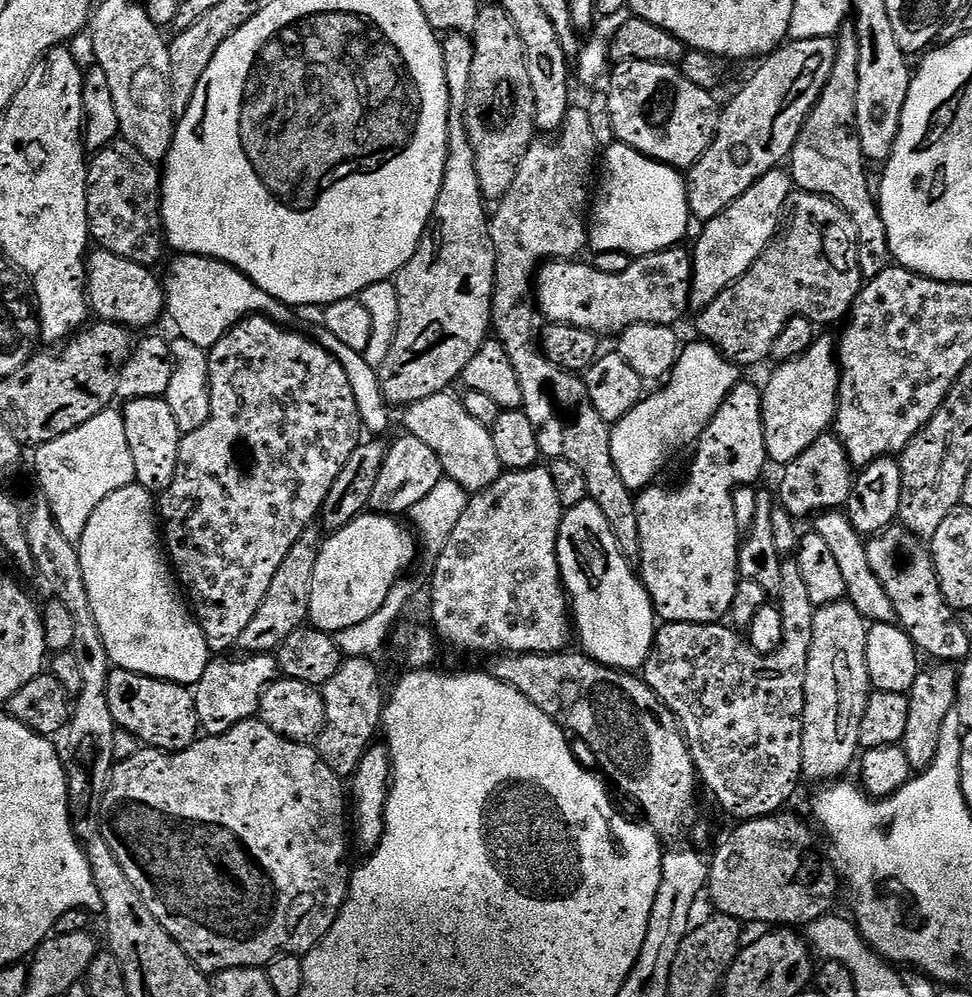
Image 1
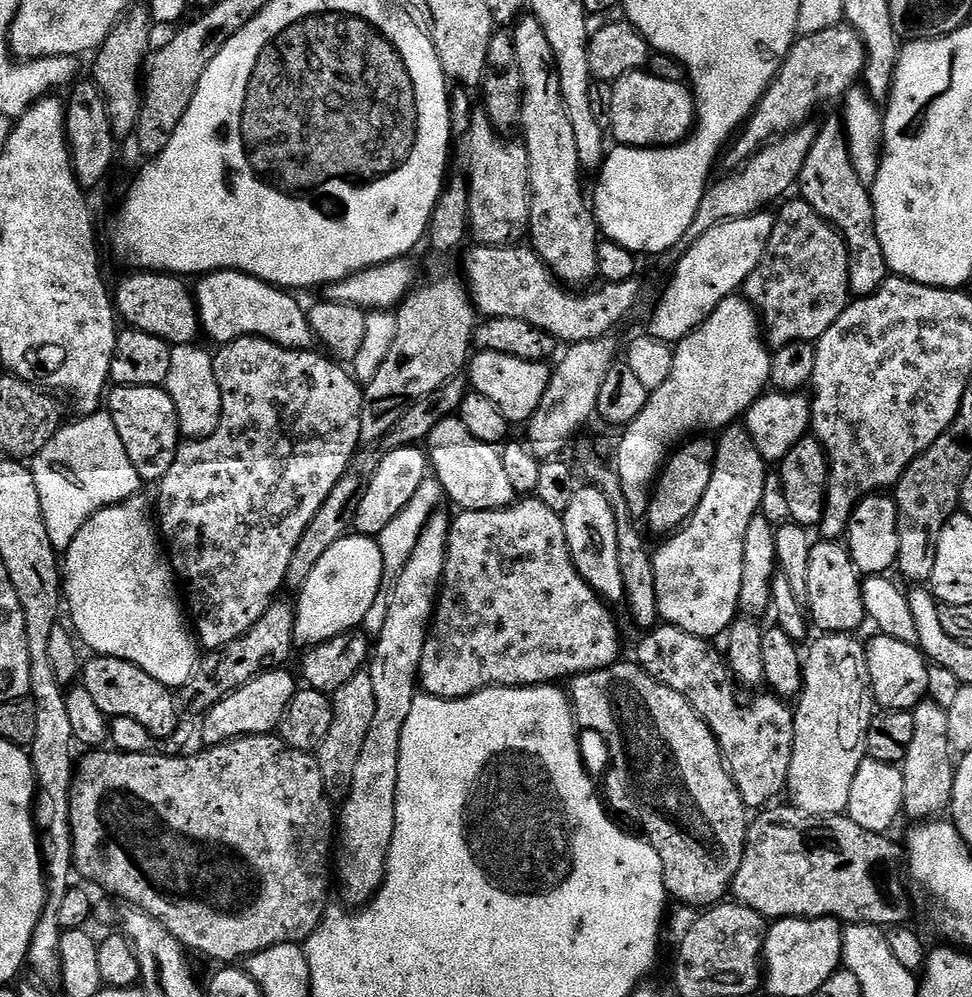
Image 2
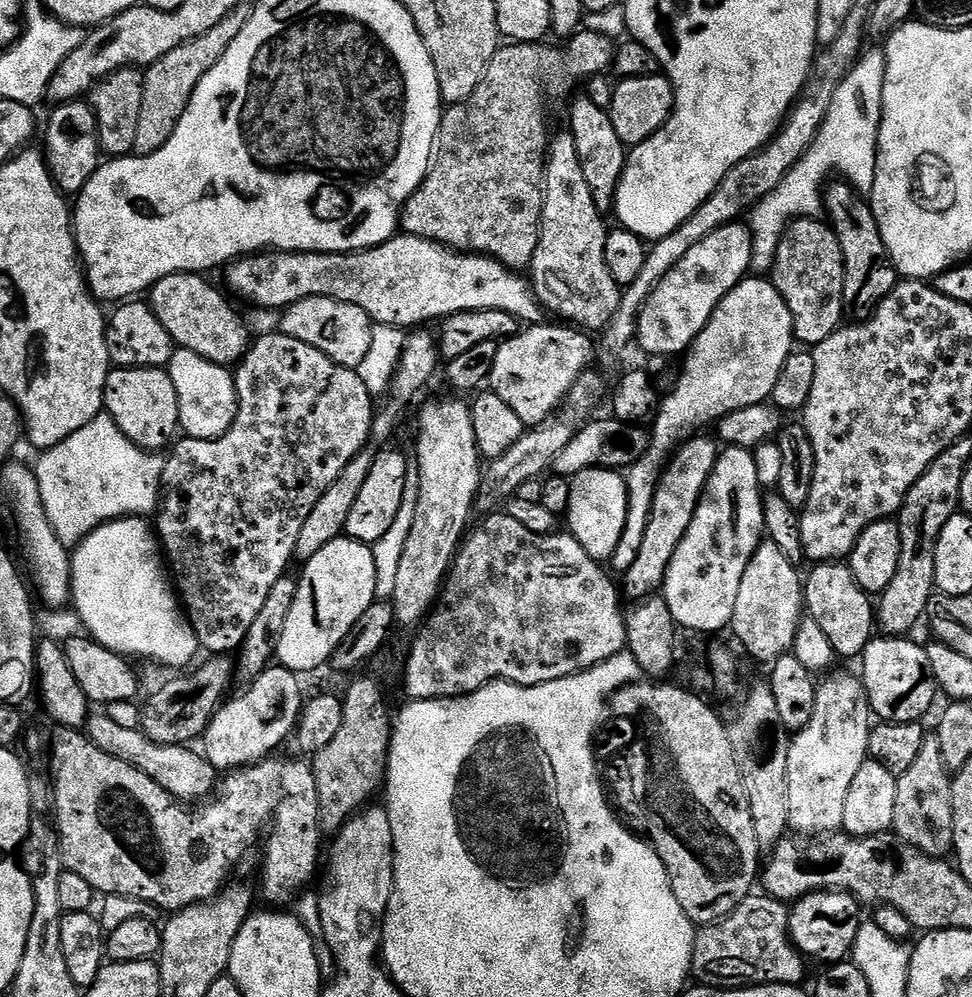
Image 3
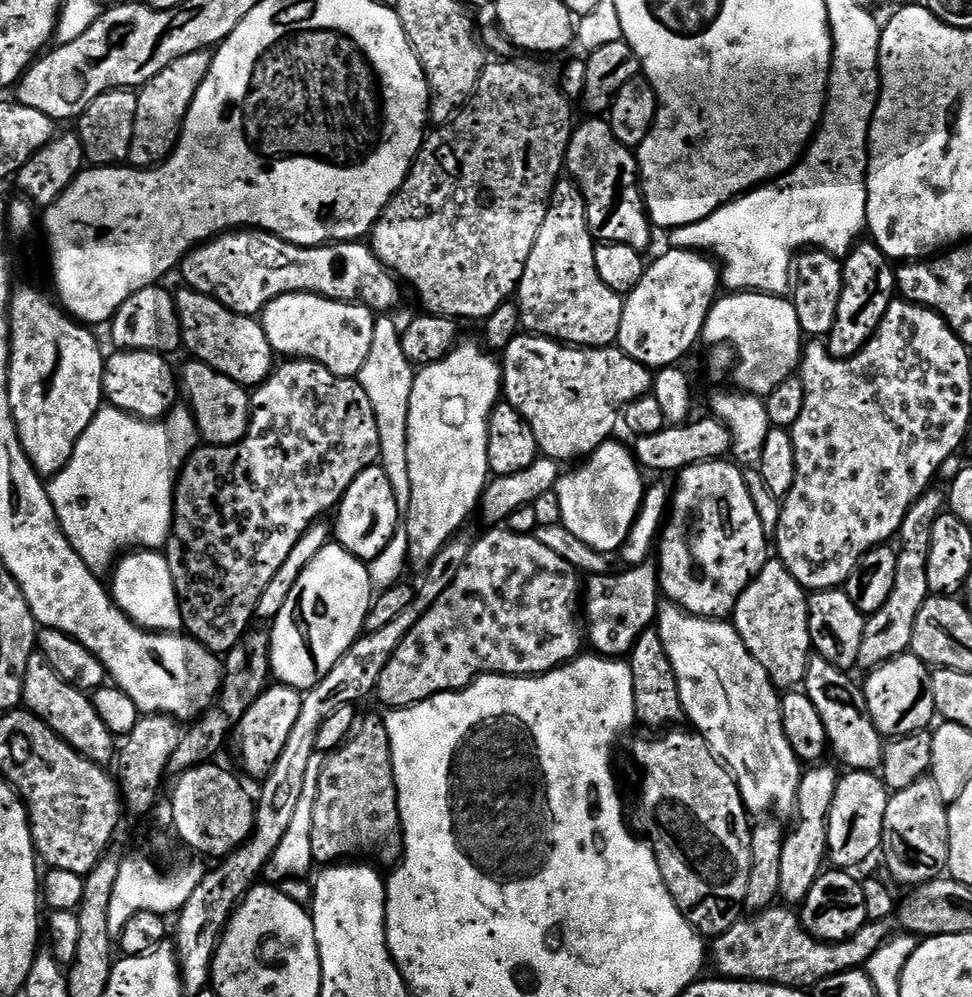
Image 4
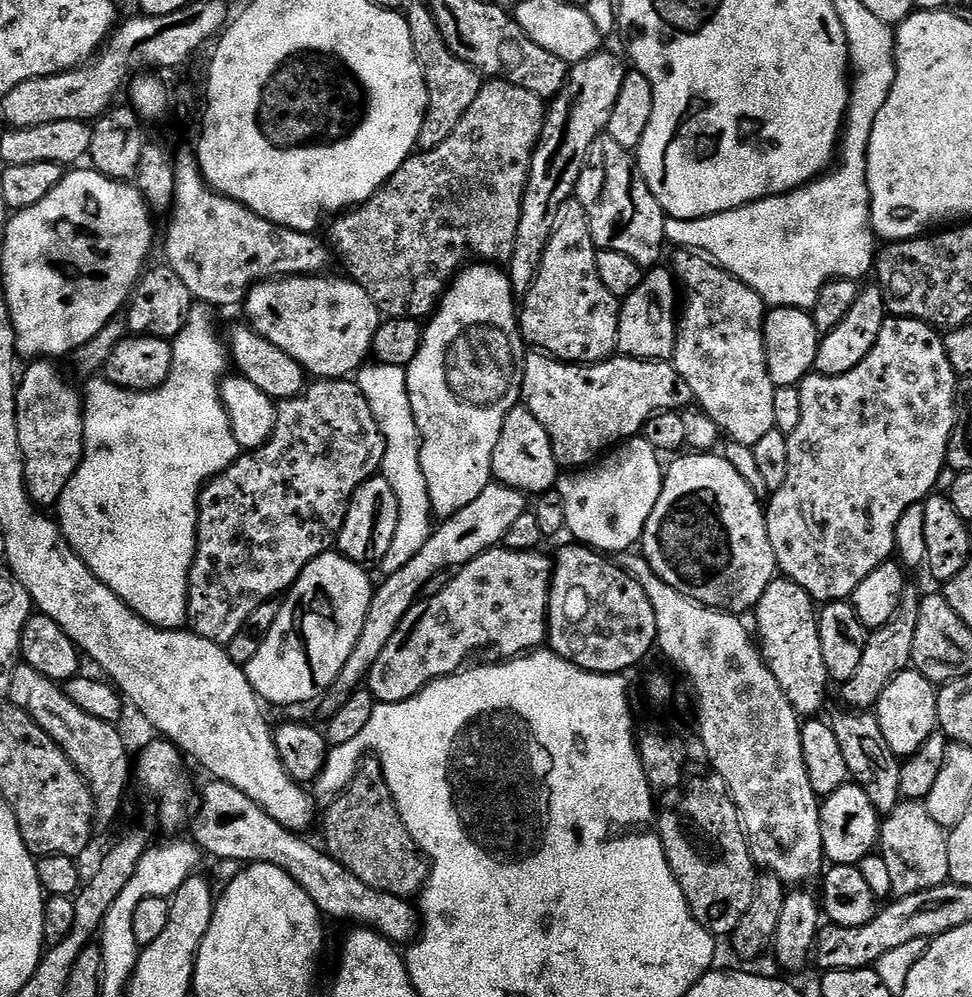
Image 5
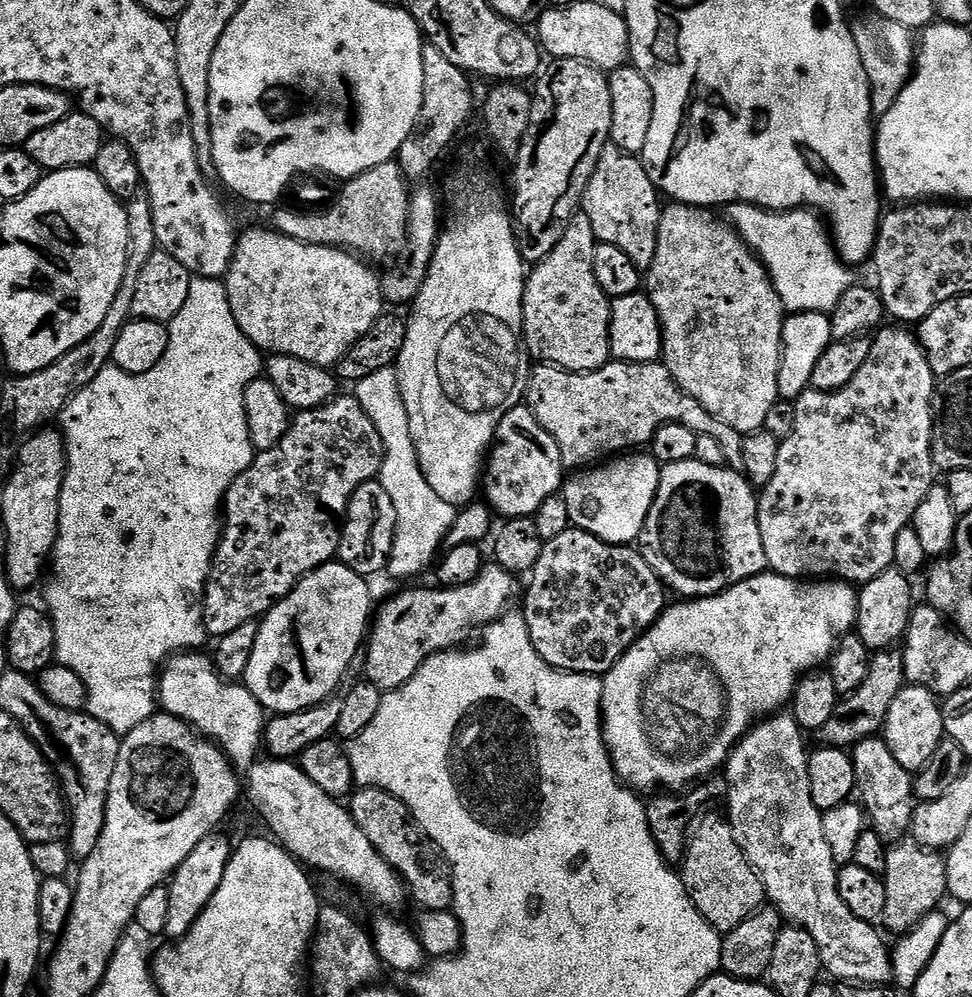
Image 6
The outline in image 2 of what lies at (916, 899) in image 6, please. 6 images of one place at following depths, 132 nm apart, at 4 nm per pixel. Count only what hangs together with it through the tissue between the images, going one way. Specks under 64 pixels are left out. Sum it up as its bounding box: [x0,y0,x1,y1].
[902,702,956,822]

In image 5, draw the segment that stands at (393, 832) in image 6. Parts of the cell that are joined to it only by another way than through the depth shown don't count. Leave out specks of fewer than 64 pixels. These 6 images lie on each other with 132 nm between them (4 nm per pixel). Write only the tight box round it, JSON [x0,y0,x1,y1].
[323,758,429,897]

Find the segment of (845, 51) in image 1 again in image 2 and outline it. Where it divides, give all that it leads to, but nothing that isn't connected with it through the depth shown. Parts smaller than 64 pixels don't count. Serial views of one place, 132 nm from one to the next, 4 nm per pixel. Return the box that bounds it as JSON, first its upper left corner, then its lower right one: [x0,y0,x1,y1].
[798,123,889,298]

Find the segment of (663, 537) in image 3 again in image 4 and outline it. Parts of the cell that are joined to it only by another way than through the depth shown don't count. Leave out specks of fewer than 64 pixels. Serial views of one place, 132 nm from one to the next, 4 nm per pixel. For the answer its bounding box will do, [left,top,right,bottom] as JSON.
[582,562,662,658]

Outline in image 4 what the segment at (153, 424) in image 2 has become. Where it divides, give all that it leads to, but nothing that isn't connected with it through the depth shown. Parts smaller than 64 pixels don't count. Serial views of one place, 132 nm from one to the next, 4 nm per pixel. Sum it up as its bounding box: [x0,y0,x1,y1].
[104,350,178,420]

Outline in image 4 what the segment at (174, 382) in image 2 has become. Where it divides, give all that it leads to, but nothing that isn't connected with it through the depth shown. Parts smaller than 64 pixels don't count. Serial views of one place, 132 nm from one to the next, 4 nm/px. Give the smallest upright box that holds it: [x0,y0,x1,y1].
[182,362,252,445]

